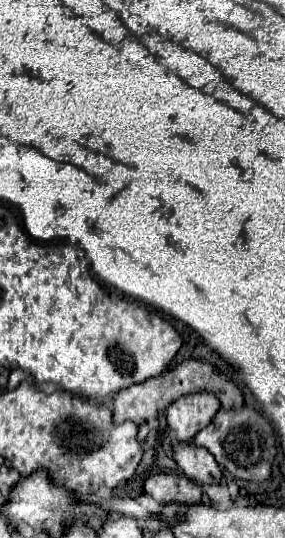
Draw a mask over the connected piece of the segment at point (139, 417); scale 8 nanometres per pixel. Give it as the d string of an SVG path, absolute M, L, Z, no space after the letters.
M187 359L181 365L177 365L173 371L161 375L161 377L151 377L143 383L137 385L129 385L125 389L121 389L113 399L111 399L111 409L113 409L113 423L121 425L123 421L133 421L135 425L145 423L151 417L159 417L167 405L171 405L175 399L183 397L183 395L191 395L191 393L201 393L201 391L209 391L213 393L219 401L223 409L239 409L243 405L243 393L241 389L229 381L227 377L219 375L211 365L195 361L195 359Z

